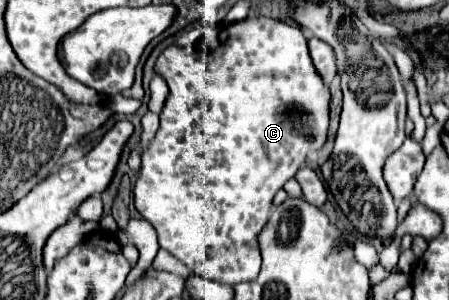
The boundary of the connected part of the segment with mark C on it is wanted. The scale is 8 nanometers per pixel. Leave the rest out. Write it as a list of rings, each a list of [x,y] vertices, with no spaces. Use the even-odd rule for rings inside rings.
[[[245,18],[241,22],[235,22],[227,28],[221,28],[217,34],[217,40],[211,44],[195,44],[191,48],[181,48],[181,46],[169,46],[167,50],[161,52],[157,66],[157,72],[161,72],[161,76],[165,78],[167,86],[169,86],[169,96],[165,100],[163,112],[159,114],[159,130],[153,136],[153,140],[149,142],[149,146],[145,148],[145,152],[141,152],[141,172],[135,184],[135,208],[137,212],[147,218],[147,222],[153,224],[159,244],[161,248],[165,248],[167,252],[171,252],[175,258],[179,258],[181,262],[187,262],[189,268],[213,282],[219,284],[239,284],[239,282],[249,282],[255,280],[261,268],[261,254],[259,254],[259,234],[263,230],[263,226],[267,224],[271,212],[273,212],[273,198],[277,194],[279,188],[283,188],[283,184],[295,176],[295,172],[299,170],[299,166],[305,162],[307,152],[311,150],[319,150],[325,144],[327,138],[327,126],[329,126],[329,86],[321,80],[321,76],[317,74],[309,50],[307,50],[307,40],[301,32],[301,28],[291,26],[287,22],[277,22],[271,18]]]

